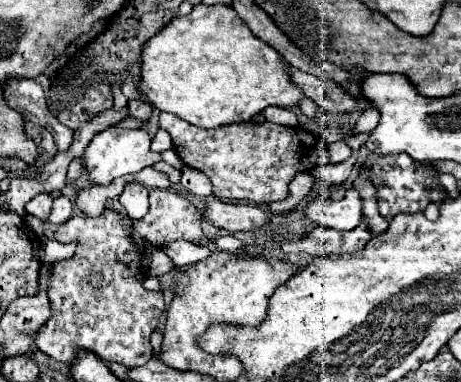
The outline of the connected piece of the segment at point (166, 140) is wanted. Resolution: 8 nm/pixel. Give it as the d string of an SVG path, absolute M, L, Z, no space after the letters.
M158 129L156 137L152 139L152 151L160 153L160 151L166 151L166 149L172 149L172 139L164 129Z

